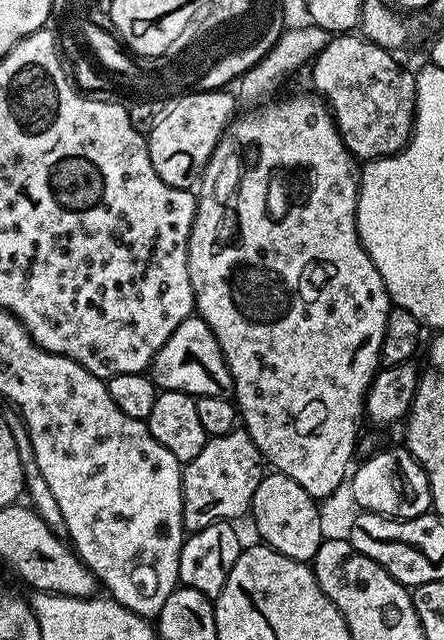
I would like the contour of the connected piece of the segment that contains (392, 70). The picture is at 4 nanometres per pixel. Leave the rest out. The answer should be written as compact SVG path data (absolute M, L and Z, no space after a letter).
M339 34L334 38L328 39L328 42L318 56L314 57L313 63L310 65L311 80L315 83L314 91L322 96L327 102L327 107L331 110L331 115L335 117L335 124L339 128L343 141L347 149L353 153L360 161L378 160L380 156L392 156L393 153L401 151L407 145L407 141L411 138L411 128L415 124L415 72L412 69L402 68L397 61L394 60L392 53L386 48L377 46L371 40L363 39L359 34Z

